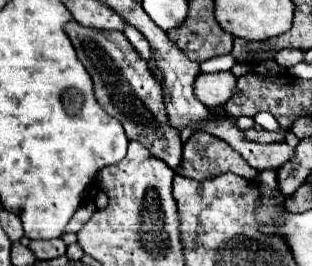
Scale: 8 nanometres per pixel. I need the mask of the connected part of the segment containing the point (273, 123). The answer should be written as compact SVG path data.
M262 111L262 113L258 113L256 117L254 117L254 121L258 123L258 125L262 125L266 131L276 131L280 125L278 125L278 121L274 119L274 115L272 113L266 113L266 111Z

